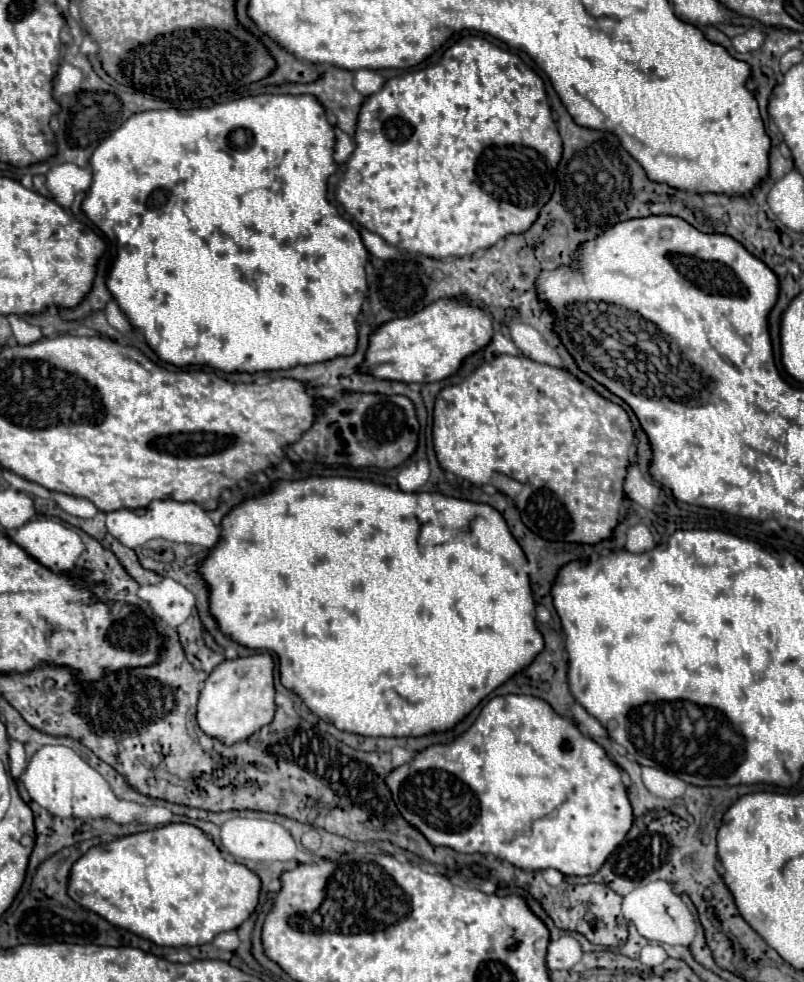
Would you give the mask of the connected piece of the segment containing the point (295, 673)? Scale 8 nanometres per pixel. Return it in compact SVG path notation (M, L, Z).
M308 478L308 480L292 480L292 482L282 480L282 482L276 482L272 492L268 492L260 498L246 500L244 504L236 506L222 520L220 544L204 560L204 578L208 578L208 586L212 586L212 614L220 622L220 630L224 630L224 634L230 634L242 646L274 650L280 656L280 680L282 680L282 684L288 690L294 690L316 716L320 716L326 722L332 722L338 730L354 732L354 734L360 734L360 736L426 736L430 732L452 730L488 694L492 694L498 686L508 682L514 674L518 674L520 670L530 666L530 662L544 650L544 636L536 626L536 602L534 602L532 588L530 588L526 554L522 552L520 544L510 534L508 524L504 522L502 514L496 508L492 508L490 504L480 504L480 502L470 502L470 500L460 500L460 498L446 498L439 492L412 492L412 494L408 494L408 492L402 490L395 490L381 484L372 484L372 482L362 482L362 480L356 480L356 478Z

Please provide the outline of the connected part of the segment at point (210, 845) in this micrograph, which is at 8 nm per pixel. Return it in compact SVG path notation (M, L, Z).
M168 824L168 826L156 828L156 830L148 830L148 832L138 832L138 834L132 834L132 836L116 838L110 844L104 844L104 846L94 846L94 848L90 848L72 866L70 884L68 884L68 894L70 894L70 898L74 902L78 902L80 906L84 906L84 908L100 914L102 918L106 918L108 922L112 922L112 926L120 926L124 930L130 930L136 936L146 938L146 940L152 940L158 946L202 946L202 944L212 942L222 932L236 930L256 910L258 900L260 900L260 890L262 890L262 880L260 880L260 876L256 872L252 872L244 864L238 864L238 862L230 860L226 854L220 852L220 848L212 842L212 838L206 832L202 832L200 828L196 828L192 824Z

